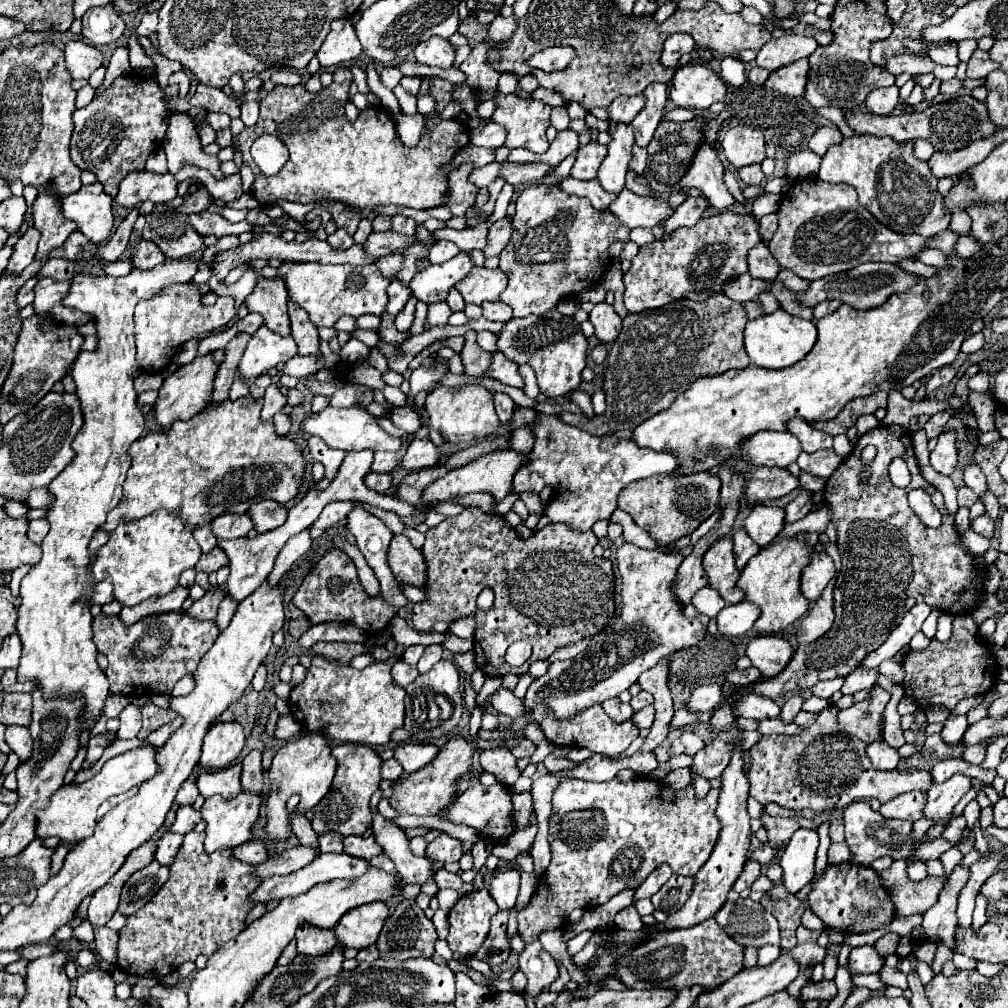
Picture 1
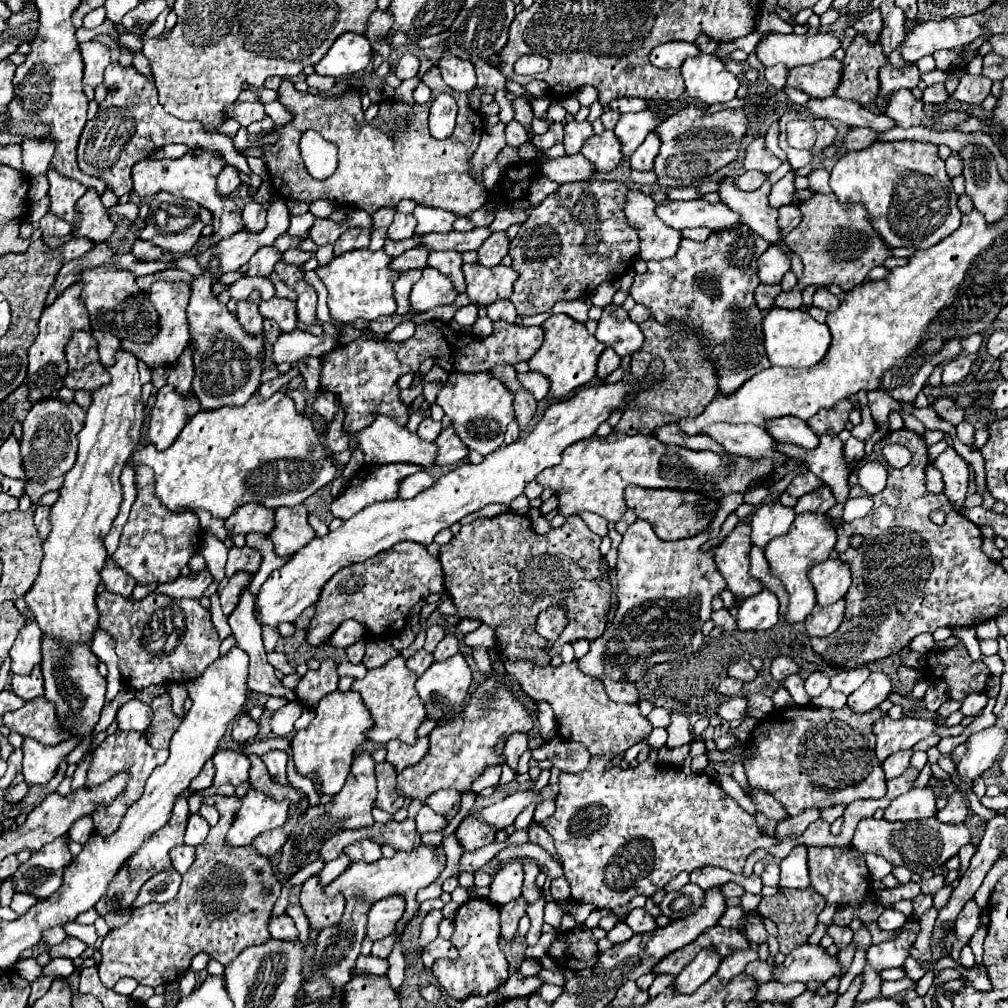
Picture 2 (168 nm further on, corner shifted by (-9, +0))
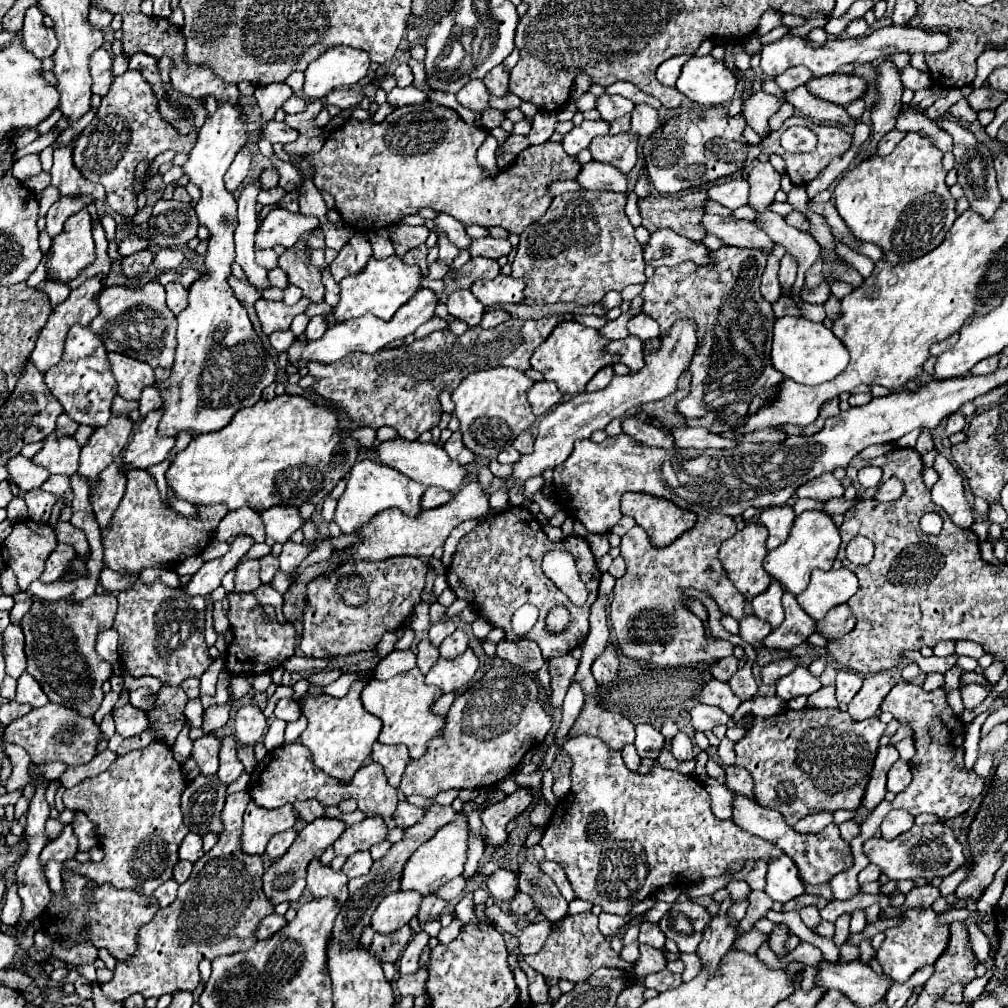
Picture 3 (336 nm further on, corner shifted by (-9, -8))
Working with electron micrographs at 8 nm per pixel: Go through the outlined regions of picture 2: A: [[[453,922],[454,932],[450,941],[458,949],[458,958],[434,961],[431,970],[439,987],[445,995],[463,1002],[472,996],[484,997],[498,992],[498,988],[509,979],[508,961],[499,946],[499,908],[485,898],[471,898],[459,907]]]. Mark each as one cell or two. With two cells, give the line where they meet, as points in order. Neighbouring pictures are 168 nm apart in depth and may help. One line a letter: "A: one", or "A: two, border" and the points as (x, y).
A: one

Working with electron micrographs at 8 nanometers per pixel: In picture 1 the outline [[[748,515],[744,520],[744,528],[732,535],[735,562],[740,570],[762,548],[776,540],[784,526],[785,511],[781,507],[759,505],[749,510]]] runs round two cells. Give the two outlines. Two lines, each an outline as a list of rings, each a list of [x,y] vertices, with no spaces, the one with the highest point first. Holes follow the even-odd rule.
[[[759,505],[749,510],[744,520],[744,529],[756,545],[765,548],[776,540],[784,526],[785,511],[781,507]]]
[[[744,528],[735,531],[735,534],[732,536],[735,562],[737,568],[742,570],[747,565],[747,562],[761,551],[762,547],[755,544],[755,541],[748,536]]]

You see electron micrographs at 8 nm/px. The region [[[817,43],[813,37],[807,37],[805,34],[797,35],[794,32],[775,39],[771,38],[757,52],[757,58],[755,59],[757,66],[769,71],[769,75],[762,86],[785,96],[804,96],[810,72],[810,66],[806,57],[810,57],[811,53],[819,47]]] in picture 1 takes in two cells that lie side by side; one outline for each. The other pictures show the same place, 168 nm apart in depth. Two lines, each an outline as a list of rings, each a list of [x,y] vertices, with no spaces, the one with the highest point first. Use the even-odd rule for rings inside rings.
[[[794,32],[775,39],[771,38],[757,52],[756,65],[769,72],[775,71],[794,61],[810,57],[819,47],[817,43],[813,37],[807,37],[805,34],[797,35]]]
[[[804,58],[769,72],[762,86],[785,96],[804,96],[809,72],[808,59]]]

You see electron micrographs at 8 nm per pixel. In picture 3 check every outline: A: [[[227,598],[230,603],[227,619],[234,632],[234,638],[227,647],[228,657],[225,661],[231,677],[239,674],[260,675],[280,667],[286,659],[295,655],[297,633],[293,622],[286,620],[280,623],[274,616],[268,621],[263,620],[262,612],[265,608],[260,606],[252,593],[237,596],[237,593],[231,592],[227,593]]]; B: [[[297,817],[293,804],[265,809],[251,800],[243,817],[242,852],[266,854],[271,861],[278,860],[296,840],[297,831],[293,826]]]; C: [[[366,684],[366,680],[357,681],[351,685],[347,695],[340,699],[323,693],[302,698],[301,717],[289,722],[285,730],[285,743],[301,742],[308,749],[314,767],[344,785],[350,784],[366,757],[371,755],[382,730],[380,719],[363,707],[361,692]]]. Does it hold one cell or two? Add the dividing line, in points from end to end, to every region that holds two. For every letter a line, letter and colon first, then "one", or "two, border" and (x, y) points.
A: one
B: two, border (292, 828), (277, 832), (267, 842), (264, 850), (265, 853)
C: two, border (301, 714), (305, 717), (306, 725), (299, 735), (299, 741)

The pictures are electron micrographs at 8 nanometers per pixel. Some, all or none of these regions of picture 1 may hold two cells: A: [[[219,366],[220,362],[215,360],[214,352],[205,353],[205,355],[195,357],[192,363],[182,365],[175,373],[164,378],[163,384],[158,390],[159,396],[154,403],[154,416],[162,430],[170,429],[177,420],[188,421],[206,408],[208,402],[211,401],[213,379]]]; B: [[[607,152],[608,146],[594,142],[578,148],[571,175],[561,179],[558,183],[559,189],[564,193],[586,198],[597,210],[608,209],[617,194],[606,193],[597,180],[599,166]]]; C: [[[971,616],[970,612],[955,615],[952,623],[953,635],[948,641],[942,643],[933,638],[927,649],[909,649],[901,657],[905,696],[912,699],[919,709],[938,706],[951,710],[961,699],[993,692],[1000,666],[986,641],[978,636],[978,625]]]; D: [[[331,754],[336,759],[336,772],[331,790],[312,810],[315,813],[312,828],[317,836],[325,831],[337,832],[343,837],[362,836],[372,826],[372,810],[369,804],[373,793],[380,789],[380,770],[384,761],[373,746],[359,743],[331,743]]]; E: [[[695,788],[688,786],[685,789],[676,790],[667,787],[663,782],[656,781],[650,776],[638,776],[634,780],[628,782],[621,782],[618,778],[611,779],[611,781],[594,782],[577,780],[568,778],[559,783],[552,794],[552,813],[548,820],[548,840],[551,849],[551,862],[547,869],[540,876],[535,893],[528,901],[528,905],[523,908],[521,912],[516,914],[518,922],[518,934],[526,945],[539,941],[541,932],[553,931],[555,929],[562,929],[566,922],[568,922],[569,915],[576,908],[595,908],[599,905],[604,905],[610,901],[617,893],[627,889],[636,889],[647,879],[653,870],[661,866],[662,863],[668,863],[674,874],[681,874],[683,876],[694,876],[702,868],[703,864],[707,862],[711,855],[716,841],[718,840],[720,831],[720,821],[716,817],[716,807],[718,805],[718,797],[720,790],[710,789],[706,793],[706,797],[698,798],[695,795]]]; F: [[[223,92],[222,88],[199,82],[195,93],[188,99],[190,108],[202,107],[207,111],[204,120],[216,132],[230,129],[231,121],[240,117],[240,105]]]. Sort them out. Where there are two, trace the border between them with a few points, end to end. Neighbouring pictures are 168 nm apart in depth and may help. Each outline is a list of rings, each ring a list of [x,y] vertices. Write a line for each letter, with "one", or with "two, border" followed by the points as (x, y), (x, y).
A: one
B: two, border (570, 176), (583, 180), (596, 178)
C: one
D: one
E: one
F: two, border (207, 112), (209, 110), (224, 112), (231, 120)

